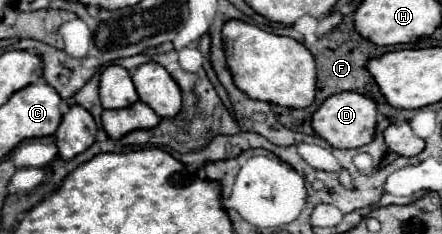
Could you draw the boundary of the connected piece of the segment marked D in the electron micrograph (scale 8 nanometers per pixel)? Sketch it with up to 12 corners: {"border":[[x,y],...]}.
{"border":[[357,92],[329,96],[313,130],[333,148],[371,142],[377,106]]}

